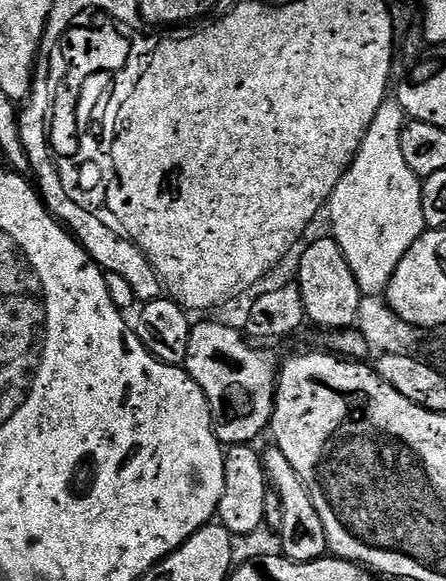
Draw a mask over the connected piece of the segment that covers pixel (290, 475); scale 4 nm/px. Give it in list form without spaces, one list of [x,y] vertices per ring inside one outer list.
[[[273,445],[267,447],[267,451],[261,452],[262,464],[266,470],[266,477],[273,494],[283,505],[281,524],[276,532],[276,538],[282,542],[281,554],[297,563],[321,559],[328,551],[324,521],[320,521],[320,513],[316,513],[316,505],[312,505],[312,497],[308,493],[304,481],[300,481],[296,469],[292,469],[288,457],[284,457],[284,453],[280,453],[278,447]]]

